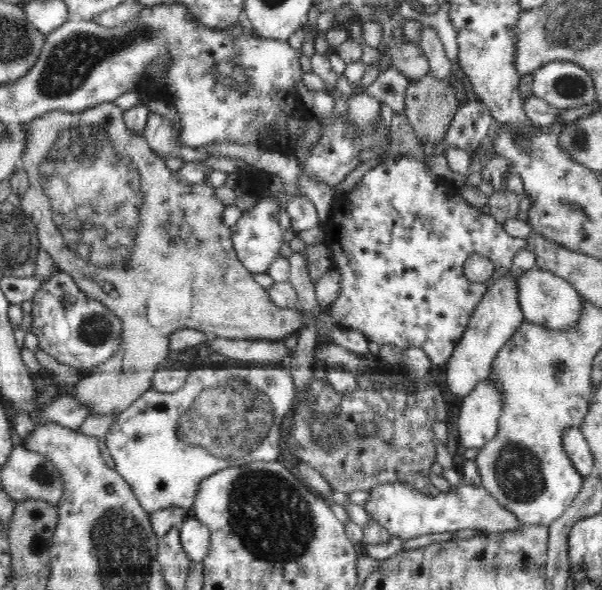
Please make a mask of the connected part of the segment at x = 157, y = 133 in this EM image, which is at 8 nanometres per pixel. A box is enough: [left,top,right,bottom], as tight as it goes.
[143,113,211,163]

